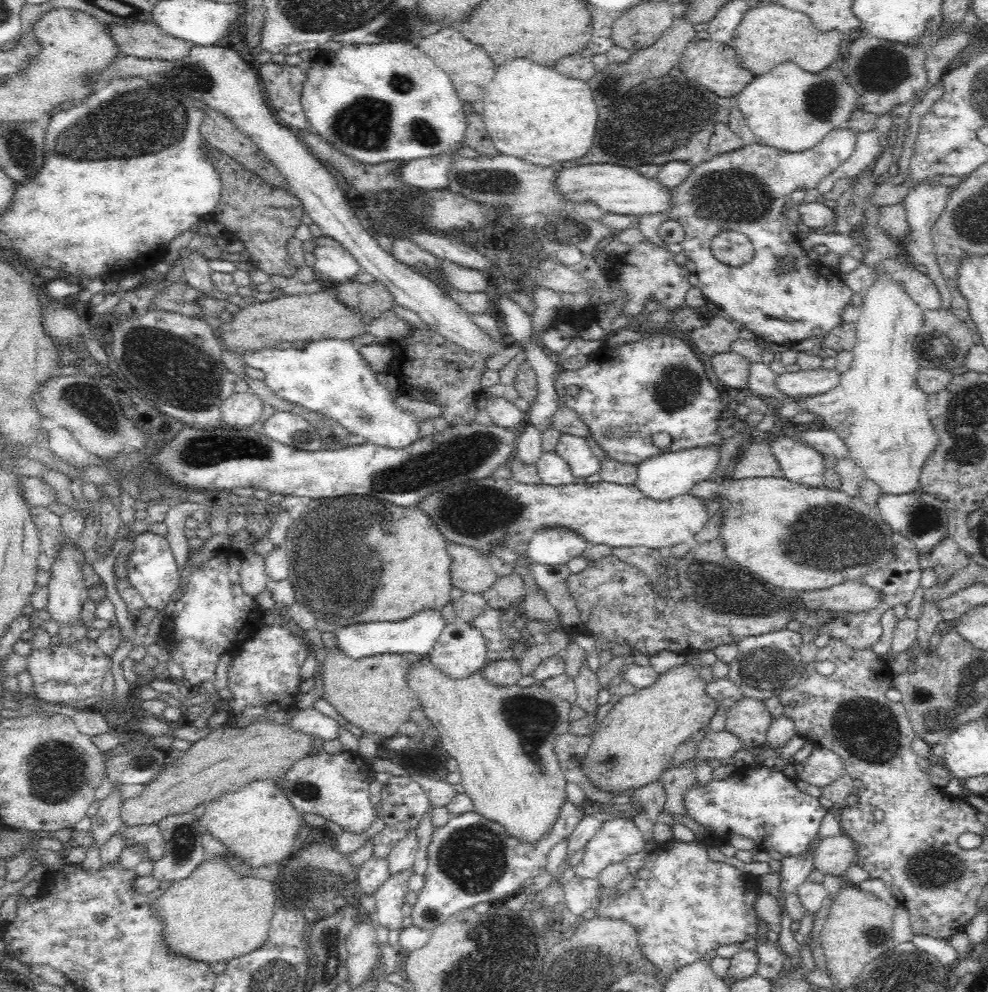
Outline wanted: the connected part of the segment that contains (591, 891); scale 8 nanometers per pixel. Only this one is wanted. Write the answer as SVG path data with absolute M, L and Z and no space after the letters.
M572 876L570 881L562 883L565 903L570 913L580 917L598 895L599 882L598 878L582 878Z

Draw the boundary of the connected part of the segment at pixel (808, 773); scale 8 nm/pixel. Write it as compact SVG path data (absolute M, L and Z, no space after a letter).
M816 746L810 757L799 767L798 779L824 788L845 773L845 766L833 751Z

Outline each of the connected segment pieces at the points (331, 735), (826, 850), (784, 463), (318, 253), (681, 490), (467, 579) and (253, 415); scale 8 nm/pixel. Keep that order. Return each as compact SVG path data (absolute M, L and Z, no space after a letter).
M313 707L307 710L293 710L292 720L288 727L294 731L304 732L310 736L318 736L324 741L335 740L339 737L339 724L336 720L324 716Z
M841 832L824 837L815 848L813 868L830 876L845 876L848 866L856 863L857 847L854 841Z
M778 433L769 445L786 480L810 488L823 487L825 461L818 450L791 434Z
M324 235L311 240L316 245L313 252L316 257L313 270L324 282L337 284L352 281L362 272L351 252L336 240Z
M698 446L690 450L666 451L650 456L637 466L638 478L636 478L634 487L638 488L644 496L658 502L666 502L670 498L689 494L694 484L707 480L716 470L720 458L719 450L720 446Z
M447 542L446 548L450 555L450 580L454 588L460 588L464 593L481 594L496 582L498 577L488 562L488 555L454 542Z
M250 391L231 394L221 404L221 419L224 427L249 428L260 418L264 405L262 399Z

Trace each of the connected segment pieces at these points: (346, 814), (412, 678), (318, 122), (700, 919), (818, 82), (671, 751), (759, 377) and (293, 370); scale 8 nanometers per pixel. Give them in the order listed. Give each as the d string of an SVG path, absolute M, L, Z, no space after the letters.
M324 751L302 758L276 778L275 783L300 814L317 814L342 827L342 831L364 834L375 817L369 799L371 771L371 764L357 752L327 754Z
M426 655L423 658L413 664L409 665L409 674L406 676L406 684L409 686L411 691L416 695L420 701L420 707L424 710L424 715L428 717L428 720L436 731L439 732L439 745L444 750L450 753L450 757L458 761L458 771L461 774L461 784L465 788L465 793L472 799L474 805L474 811L482 815L482 818L486 818L490 821L494 821L506 829L512 838L518 839L520 842L529 842L534 844L538 842L540 838L544 838L544 834L550 833L552 827L558 821L560 810L562 809L562 802L566 798L566 779L560 769L558 758L556 757L554 746L555 741L566 731L570 730L571 721L571 705L568 701L559 698L552 694L552 692L537 683L528 688L521 688L520 686L513 685L510 687L504 686L492 686L490 683L486 683L486 679L482 678L480 672L472 674L469 678L463 680L454 680L448 678L446 675L442 675L438 669L429 661Z
M381 42L378 44L351 44L343 45L340 50L330 54L322 54L312 61L311 67L306 71L306 80L301 92L301 105L310 123L312 131L318 133L320 138L329 142L336 150L346 156L365 162L366 164L378 164L384 161L413 161L428 156L452 153L462 145L462 139L467 127L467 115L462 109L463 102L457 95L450 77L430 58L422 52L417 45L410 42Z
M674 838L657 843L633 878L633 887L619 895L606 893L595 910L596 916L623 920L633 926L637 932L639 953L658 971L678 970L702 959L710 950L743 943L757 936L759 918L754 902L761 890L759 877L730 864L712 861L705 846L706 842L702 840L682 842Z
M788 60L747 84L736 95L736 103L758 143L786 152L808 150L831 130L847 128L849 114L858 110L856 91L834 63L812 74Z
M684 662L684 664L677 665L674 669L668 670L668 672L660 675L658 680L654 682L653 686L650 686L649 688L636 689L634 694L631 696L622 697L622 699L615 704L614 708L612 708L611 712L608 712L608 715L604 720L600 722L599 729L596 730L592 736L592 744L590 744L590 748L588 748L588 752L586 752L581 764L584 776L593 784L594 787L597 788L599 792L610 794L616 799L618 797L617 794L620 794L620 792L626 792L626 790L635 791L636 789L642 788L642 786L646 786L646 784L650 784L650 782L658 779L660 774L663 772L664 766L666 766L667 762L673 758L678 746L682 745L682 742L686 742L688 738L693 737L698 730L706 730L709 728L710 722L714 714L716 714L718 703L716 703L716 699L710 698L710 695L706 693L706 686L708 686L708 683L703 682L703 680L699 678L698 672L694 670L691 665Z
M870 199L865 203L863 218L856 234L865 246L865 258L862 264L875 270L877 274L876 283L868 288L862 298L862 306L859 312L859 318L855 324L856 335L858 338L856 347L852 350L853 360L850 368L840 374L838 386L825 393L806 398L790 398L782 394L775 385L775 373L762 363L762 361L751 362L749 366L749 375L747 378L747 387L751 394L762 396L772 396L782 402L782 406L777 410L777 419L783 423L788 423L796 413L803 411L812 412L822 417L828 424L828 428L835 430L846 445L847 458L862 469L866 479L874 481L878 485L881 494L906 494L919 490L919 479L926 462L926 458L937 449L938 435L933 429L929 416L927 415L927 394L924 394L916 384L915 376L921 367L917 363L914 352L914 340L923 326L924 315L921 308L906 294L906 291L894 281L888 279L882 269L880 262L888 258L899 258L903 262L910 262L910 257L904 253L900 242L892 240L882 231L878 225L878 216L880 208L871 204Z
M332 338L310 341L301 350L296 350L296 348L278 350L276 347L274 349L263 349L245 353L243 360L246 365L264 372L265 379L263 381L274 396L296 403L306 410L319 413L320 416L333 418L350 434L363 436L367 442L398 450L398 448L410 446L420 437L418 434L420 432L418 429L420 421L416 420L412 413L402 410L400 406L394 403L396 394L386 390L386 387L377 381L376 374L360 355L359 348L349 339Z

